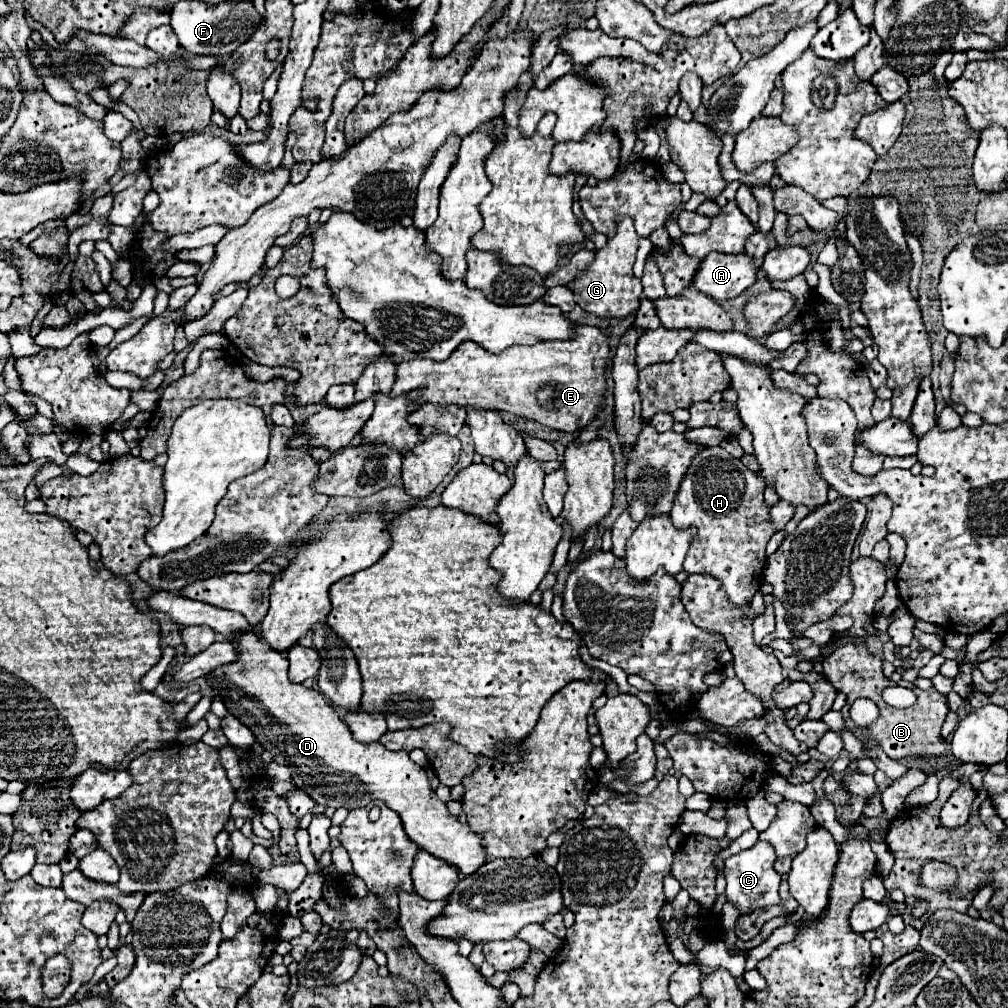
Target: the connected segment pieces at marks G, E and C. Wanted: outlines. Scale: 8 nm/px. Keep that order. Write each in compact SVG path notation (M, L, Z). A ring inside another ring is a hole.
M618 216L616 224L618 224L616 234L608 238L604 248L596 250L594 260L584 270L576 272L576 278L572 280L570 288L574 292L576 304L582 306L586 312L608 318L626 318L628 314L638 310L642 296L642 284L632 274L632 266L638 250L638 234L634 230L634 222L630 216Z
M578 326L572 340L510 346L498 354L478 348L474 342L462 342L444 362L408 360L406 364L398 364L392 396L422 390L420 398L410 402L410 412L428 402L438 406L472 406L530 418L548 428L572 434L586 428L604 408L608 356L608 334L594 326ZM538 394L542 394L540 400Z
M758 840L752 848L742 850L736 856L730 856L724 862L724 876L726 876L726 900L740 908L742 914L752 912L756 908L764 908L770 904L780 904L778 886L780 886L780 874L774 870L774 848L762 840Z

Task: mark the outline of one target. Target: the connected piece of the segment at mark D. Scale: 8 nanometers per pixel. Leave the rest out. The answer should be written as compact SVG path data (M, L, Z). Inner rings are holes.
M242 634L234 646L238 648L238 660L210 672L206 676L210 688L222 696L228 712L254 732L264 750L276 756L278 764L294 770L292 782L316 804L356 810L370 800L382 800L400 814L412 842L454 866L460 876L470 876L488 862L480 836L448 812L446 802L434 794L424 768L414 764L408 752L390 752L380 742L362 744L354 740L350 728L326 698L316 690L290 682L286 656L272 650L258 636Z

